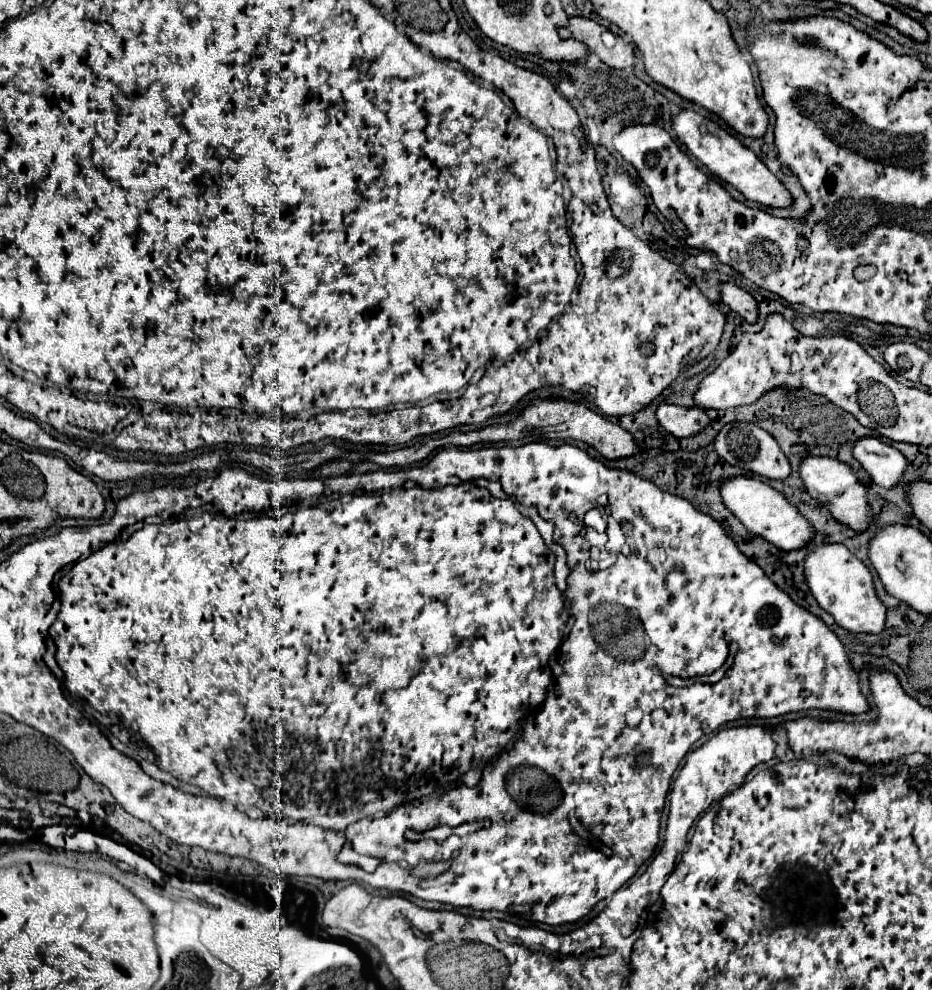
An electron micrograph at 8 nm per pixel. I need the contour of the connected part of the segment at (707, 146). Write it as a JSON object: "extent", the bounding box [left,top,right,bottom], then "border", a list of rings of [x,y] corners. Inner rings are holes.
{"extent":[672,109,790,207],"border":[[[682,109],[678,115],[672,117],[672,127],[696,159],[700,159],[716,177],[734,185],[746,199],[762,203],[766,207],[790,207],[790,191],[782,187],[780,179],[770,173],[768,167],[748,147],[726,133],[718,123],[698,115],[692,109]]]}

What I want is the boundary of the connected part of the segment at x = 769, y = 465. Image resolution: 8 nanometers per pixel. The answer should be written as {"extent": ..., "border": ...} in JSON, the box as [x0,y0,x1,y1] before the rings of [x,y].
{"extent":[714,421,792,479],"border":[[[736,421],[736,423],[724,425],[724,429],[720,431],[720,435],[714,441],[714,447],[716,447],[716,453],[724,461],[728,461],[730,465],[742,467],[742,469],[752,471],[752,473],[756,473],[760,477],[766,477],[766,479],[786,479],[792,473],[790,461],[784,455],[784,451],[780,449],[778,441],[768,431],[764,431],[762,427],[758,427],[754,423]]]}

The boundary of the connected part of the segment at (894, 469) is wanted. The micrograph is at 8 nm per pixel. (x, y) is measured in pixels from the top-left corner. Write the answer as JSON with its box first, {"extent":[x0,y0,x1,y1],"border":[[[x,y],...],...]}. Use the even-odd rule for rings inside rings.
{"extent":[854,437,908,489],"border":[[[864,437],[854,447],[854,457],[870,473],[872,481],[884,489],[902,485],[908,459],[876,437]]]}

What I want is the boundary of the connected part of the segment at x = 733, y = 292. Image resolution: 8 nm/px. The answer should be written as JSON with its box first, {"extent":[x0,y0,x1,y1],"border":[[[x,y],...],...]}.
{"extent":[722,283,758,323],"border":[[[724,283],[722,285],[722,299],[724,303],[736,311],[742,319],[746,319],[748,323],[756,323],[758,321],[758,303],[756,299],[746,293],[744,289],[736,287],[734,283]]]}

